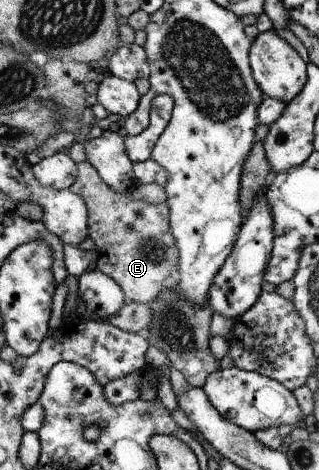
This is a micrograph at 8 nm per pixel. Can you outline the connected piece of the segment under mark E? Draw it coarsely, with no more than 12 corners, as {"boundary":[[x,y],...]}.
{"boundary":[[88,160],[87,206],[96,267],[127,301],[153,301],[179,259],[167,202],[114,190]]}

